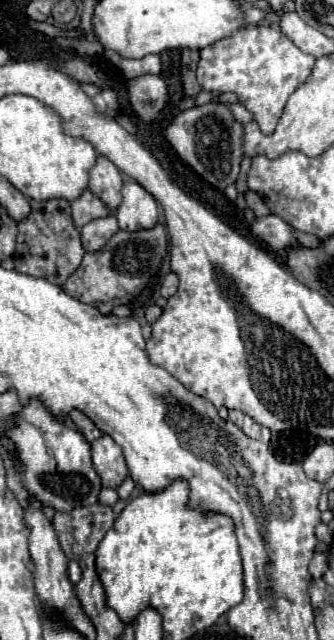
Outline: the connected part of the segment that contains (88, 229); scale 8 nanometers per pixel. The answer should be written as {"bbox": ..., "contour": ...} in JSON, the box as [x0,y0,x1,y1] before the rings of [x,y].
{"bbox":[81,215,119,251],"contour":[[[107,215],[107,217],[95,219],[95,221],[87,223],[87,225],[81,229],[81,245],[83,245],[85,251],[97,251],[97,249],[101,249],[117,231],[119,231],[119,227],[117,227],[115,215]]]}

